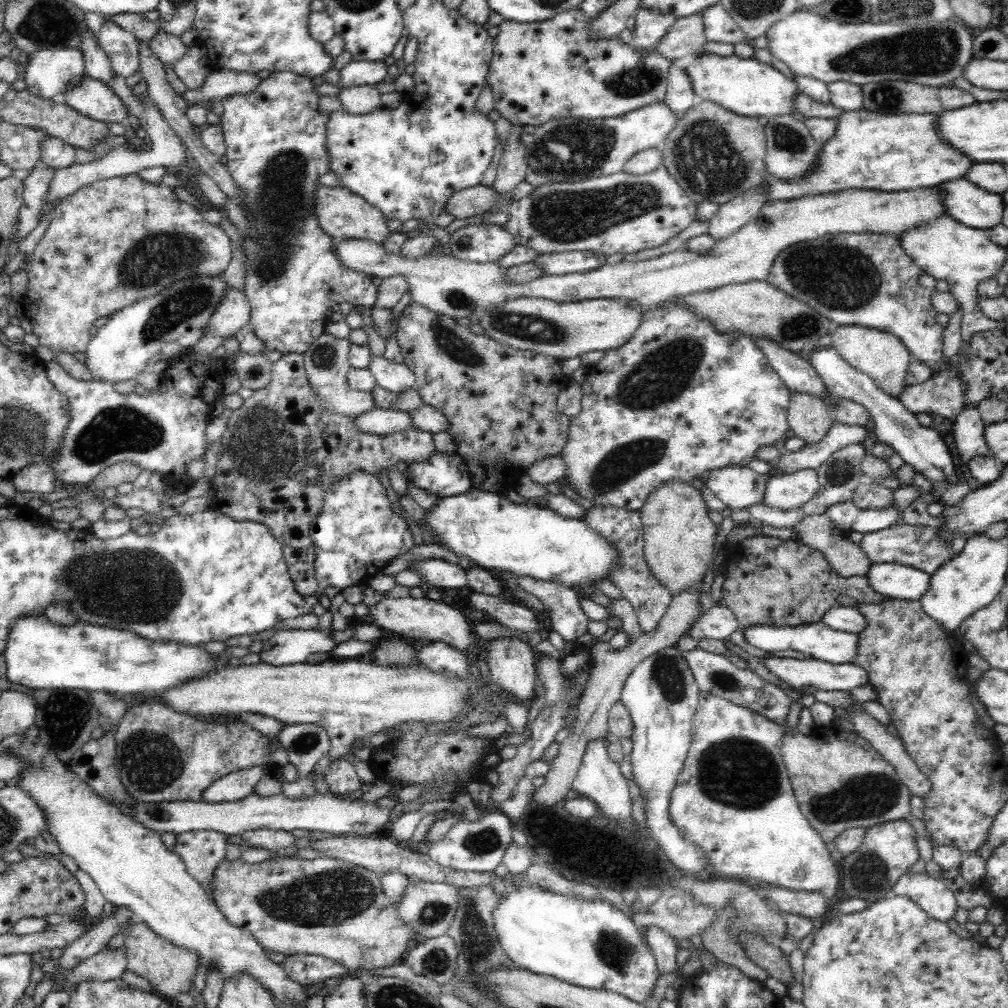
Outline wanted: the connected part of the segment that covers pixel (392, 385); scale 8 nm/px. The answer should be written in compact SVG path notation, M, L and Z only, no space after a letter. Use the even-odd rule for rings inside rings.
M371 352L368 369L373 374L378 386L395 395L401 395L414 386L414 373L404 363L388 362L383 355L375 355Z

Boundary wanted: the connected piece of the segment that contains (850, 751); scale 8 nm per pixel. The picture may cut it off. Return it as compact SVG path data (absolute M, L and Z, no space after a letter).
M837 723L816 728L810 735L800 734L797 729L786 730L781 747L781 756L789 775L798 808L812 829L825 843L835 842L836 838L852 828L865 830L877 824L893 820L908 819L910 816L911 792L902 783L898 772L876 749L856 733L848 734Z

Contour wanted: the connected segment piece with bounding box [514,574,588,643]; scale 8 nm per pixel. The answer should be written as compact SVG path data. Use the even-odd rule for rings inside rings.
M514 575L520 588L538 597L544 608L550 608L553 630L562 636L564 642L576 642L587 633L588 617L580 610L576 591L549 580Z

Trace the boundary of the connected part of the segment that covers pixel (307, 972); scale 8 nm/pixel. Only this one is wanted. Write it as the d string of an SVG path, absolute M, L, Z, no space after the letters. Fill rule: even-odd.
M289 955L283 962L288 977L300 985L308 986L326 981L329 978L347 974L350 970L331 958L320 955Z

